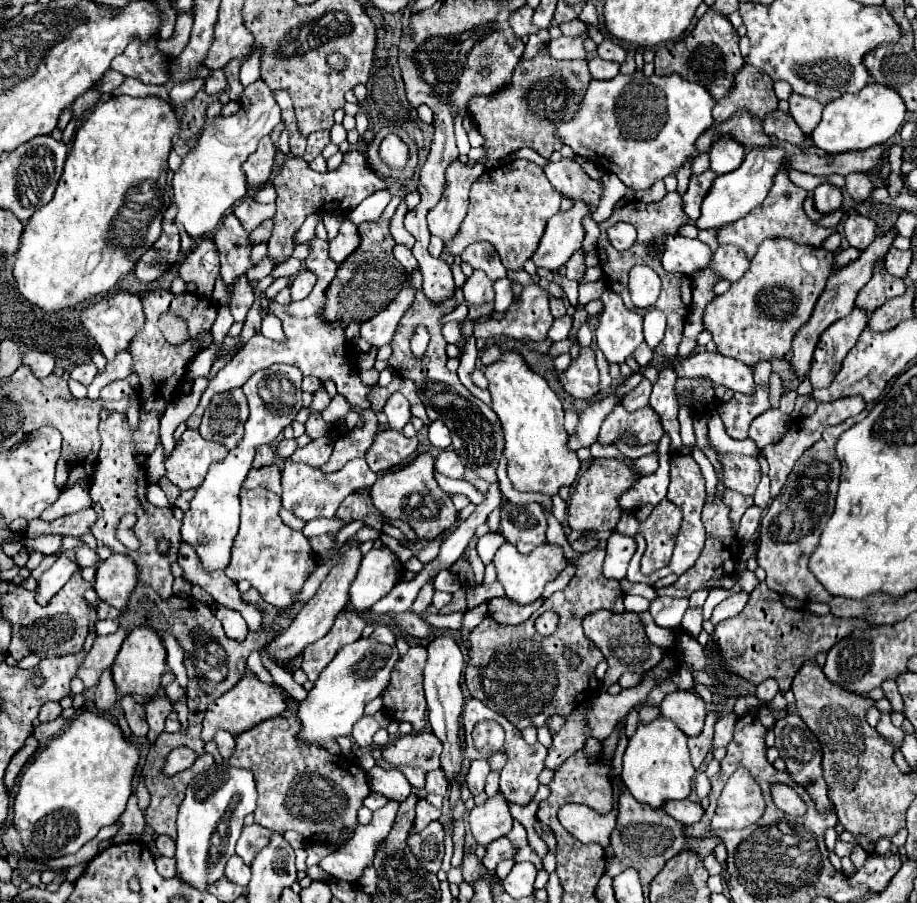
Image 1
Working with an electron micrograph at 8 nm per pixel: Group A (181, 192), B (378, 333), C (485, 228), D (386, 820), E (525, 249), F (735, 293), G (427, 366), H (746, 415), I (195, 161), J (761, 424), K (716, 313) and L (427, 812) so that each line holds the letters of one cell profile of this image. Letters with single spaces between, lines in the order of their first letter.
A I
B
C E
D
F K
G
H
J
L

